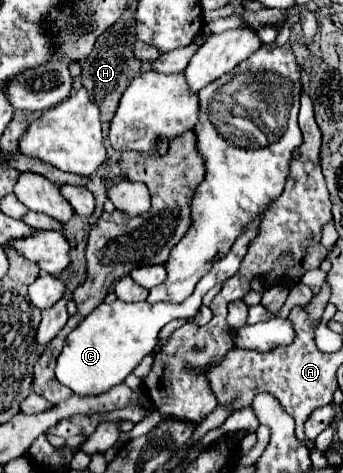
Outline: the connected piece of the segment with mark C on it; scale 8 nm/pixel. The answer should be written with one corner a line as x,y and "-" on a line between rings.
263,212
259,216
255,216
247,224
247,228
243,228
239,238
233,242
231,252
223,260
219,260
207,276
203,276
199,280
193,296
187,298
185,302
181,302
181,304
169,304
169,302
149,304
147,300
143,300
143,302
129,304
123,300
115,300
113,304
99,304
67,336
65,348
63,348
61,356
57,358
57,368
55,368
57,380
61,384
69,386
79,396
97,396
97,394
103,394
109,388
121,384
137,368
137,364
155,348
157,334
167,322
171,322
175,318
193,318
201,306
201,298
205,296
205,292
211,290
215,284
223,284
225,280
235,276
251,240
259,232
261,218
263,218

